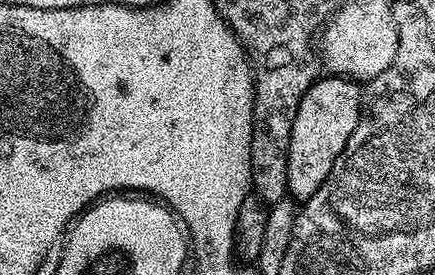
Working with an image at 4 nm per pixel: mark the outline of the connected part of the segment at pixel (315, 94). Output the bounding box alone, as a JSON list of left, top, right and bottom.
[287,75,363,202]

